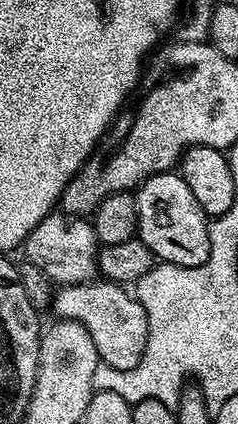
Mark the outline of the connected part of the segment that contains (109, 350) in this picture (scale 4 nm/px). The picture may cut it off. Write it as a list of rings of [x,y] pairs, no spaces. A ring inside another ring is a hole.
[[[91,280],[61,287],[52,299],[53,309],[58,309],[57,317],[84,324],[99,359],[105,365],[121,370],[136,368],[148,344],[148,316],[137,297],[126,290],[129,289],[117,282]]]

